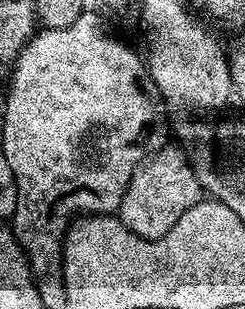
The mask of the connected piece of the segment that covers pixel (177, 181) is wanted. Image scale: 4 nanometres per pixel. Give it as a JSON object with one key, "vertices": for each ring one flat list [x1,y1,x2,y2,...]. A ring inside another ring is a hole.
{"vertices":[[184,147,161,148,152,153,135,170,121,199,119,219,129,232,144,240,158,240,175,226,175,222,191,206,203,198,203,189,193,173,193,165]]}

